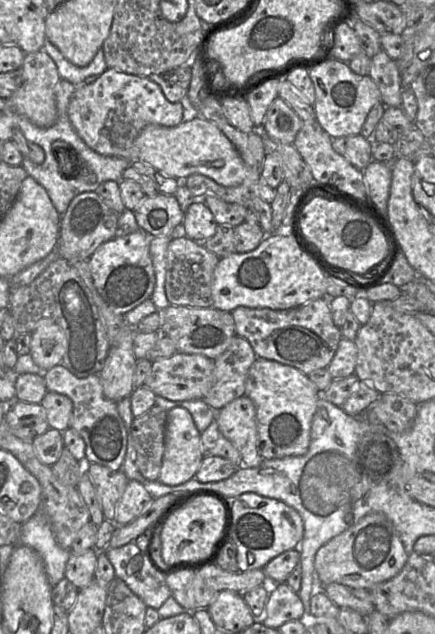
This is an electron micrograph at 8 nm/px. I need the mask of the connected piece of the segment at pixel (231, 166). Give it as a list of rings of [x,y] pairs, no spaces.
[[[201,118],[176,126],[147,125],[133,141],[130,155],[131,162],[145,162],[176,179],[202,174],[223,186],[236,186],[247,178],[247,167],[231,141],[213,122]]]

